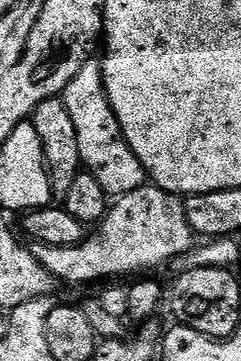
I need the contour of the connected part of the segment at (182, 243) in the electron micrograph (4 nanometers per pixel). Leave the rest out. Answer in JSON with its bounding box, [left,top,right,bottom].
[31,186,195,284]

